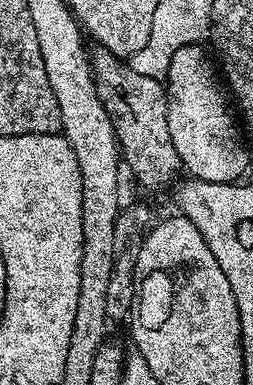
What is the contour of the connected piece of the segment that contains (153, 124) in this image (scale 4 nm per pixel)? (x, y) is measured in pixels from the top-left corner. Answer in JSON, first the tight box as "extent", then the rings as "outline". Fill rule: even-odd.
{"extent":[90,48,182,190],"outline":[[[103,48],[93,49],[90,61],[92,77],[96,79],[96,91],[106,108],[106,116],[110,116],[123,165],[136,173],[137,183],[143,189],[144,186],[148,190],[160,190],[168,185],[171,187],[177,181],[176,173],[181,173],[182,167],[178,152],[174,152],[174,140],[170,140],[165,83],[159,78],[134,72],[127,61]]]}

